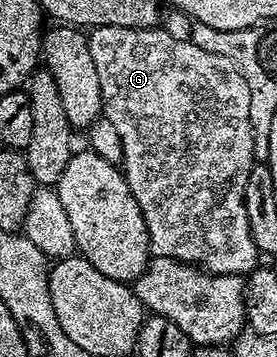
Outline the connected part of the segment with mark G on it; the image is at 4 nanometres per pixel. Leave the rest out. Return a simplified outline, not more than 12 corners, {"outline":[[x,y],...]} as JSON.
{"outline":[[95,27],[102,115],[151,252],[245,276],[240,69]]}

